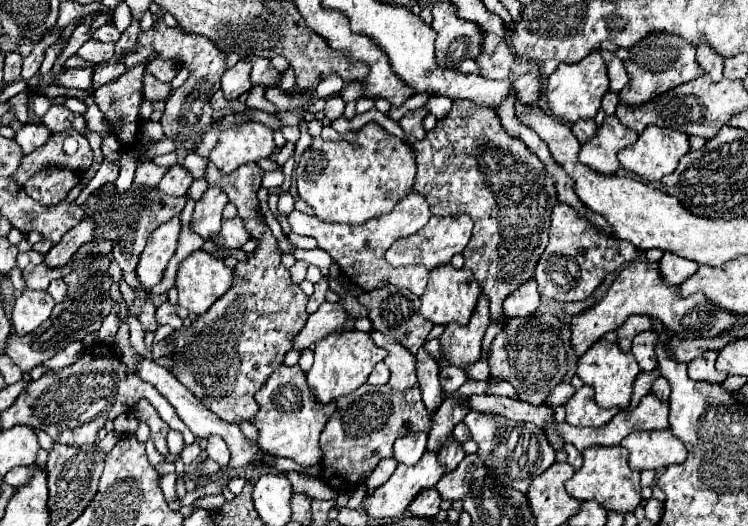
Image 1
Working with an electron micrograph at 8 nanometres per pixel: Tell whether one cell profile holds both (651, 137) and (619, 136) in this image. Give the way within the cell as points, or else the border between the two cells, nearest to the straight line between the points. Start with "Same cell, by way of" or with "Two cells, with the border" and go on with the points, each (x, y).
Two cells, with the border (621, 170), (621, 164), (618, 158), (618, 154), (624, 148), (627, 148), (628, 146), (635, 144), (636, 140), (638, 140), (639, 135)

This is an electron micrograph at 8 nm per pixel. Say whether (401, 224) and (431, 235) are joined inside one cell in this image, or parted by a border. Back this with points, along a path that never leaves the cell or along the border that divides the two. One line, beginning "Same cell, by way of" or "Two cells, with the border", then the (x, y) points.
Two cells, with the border (386, 261), (385, 255), (387, 251), (397, 241), (419, 233), (428, 224), (433, 215)

